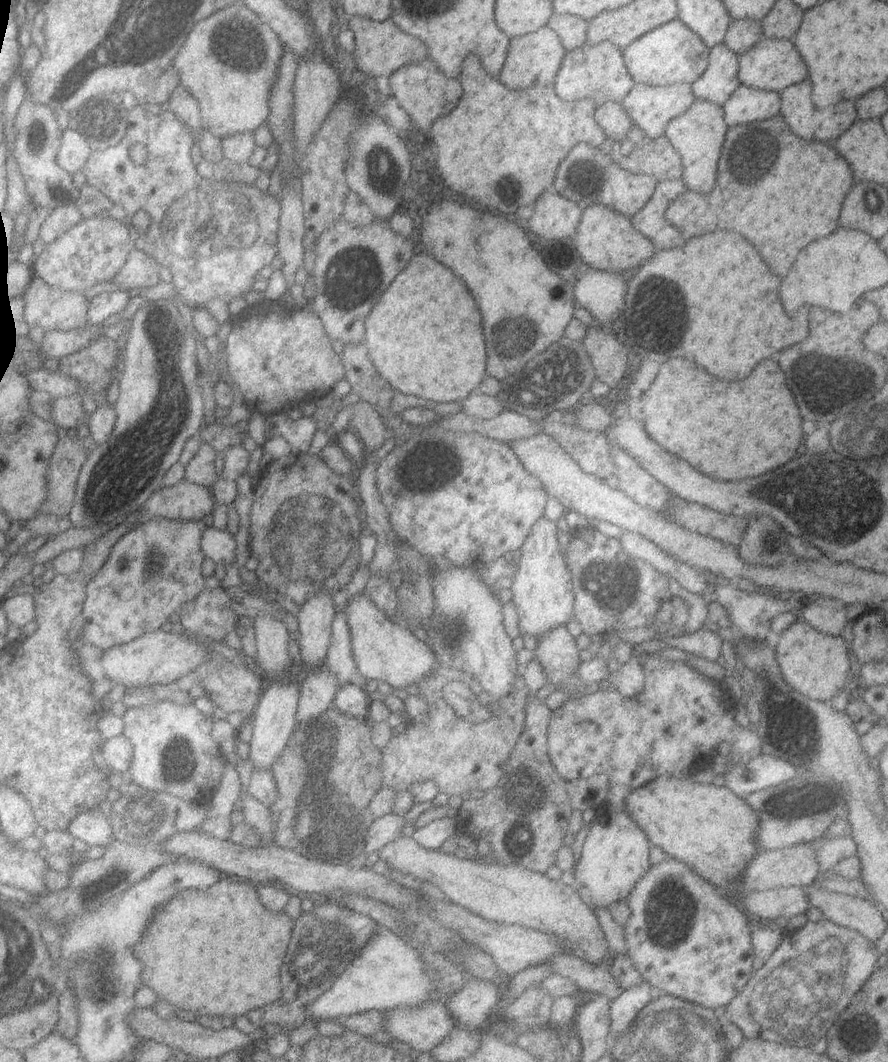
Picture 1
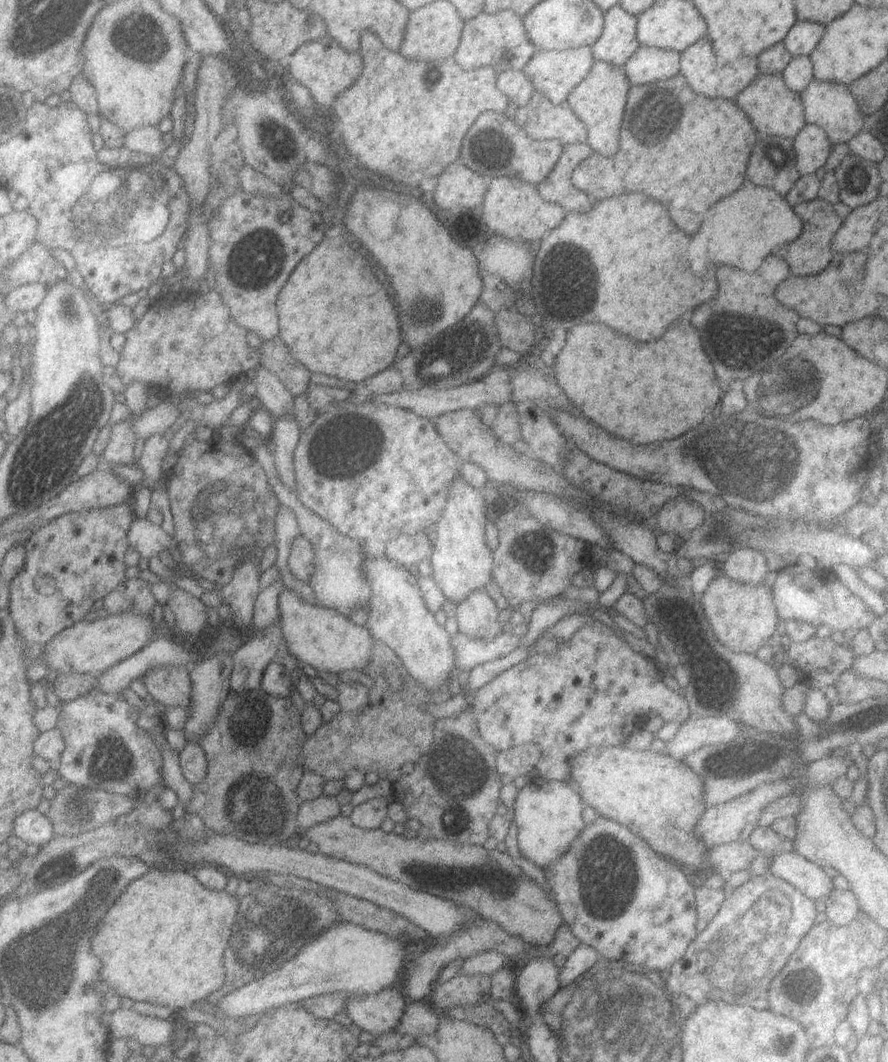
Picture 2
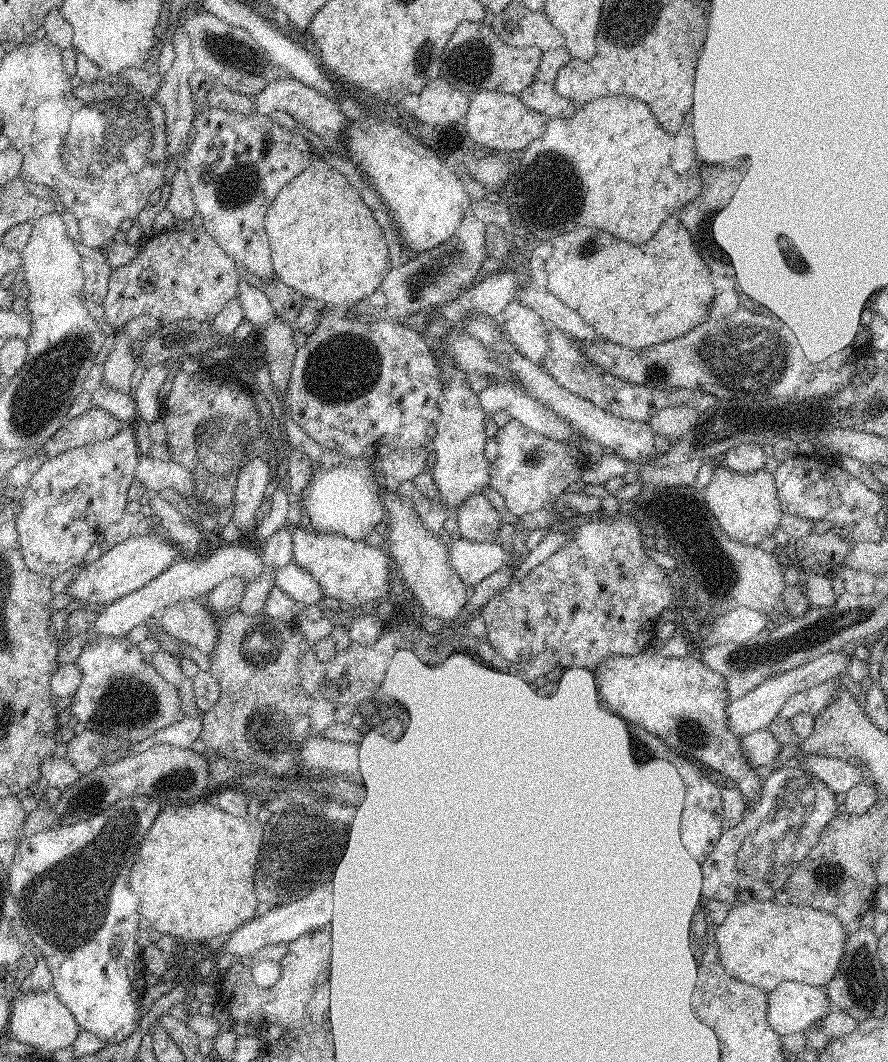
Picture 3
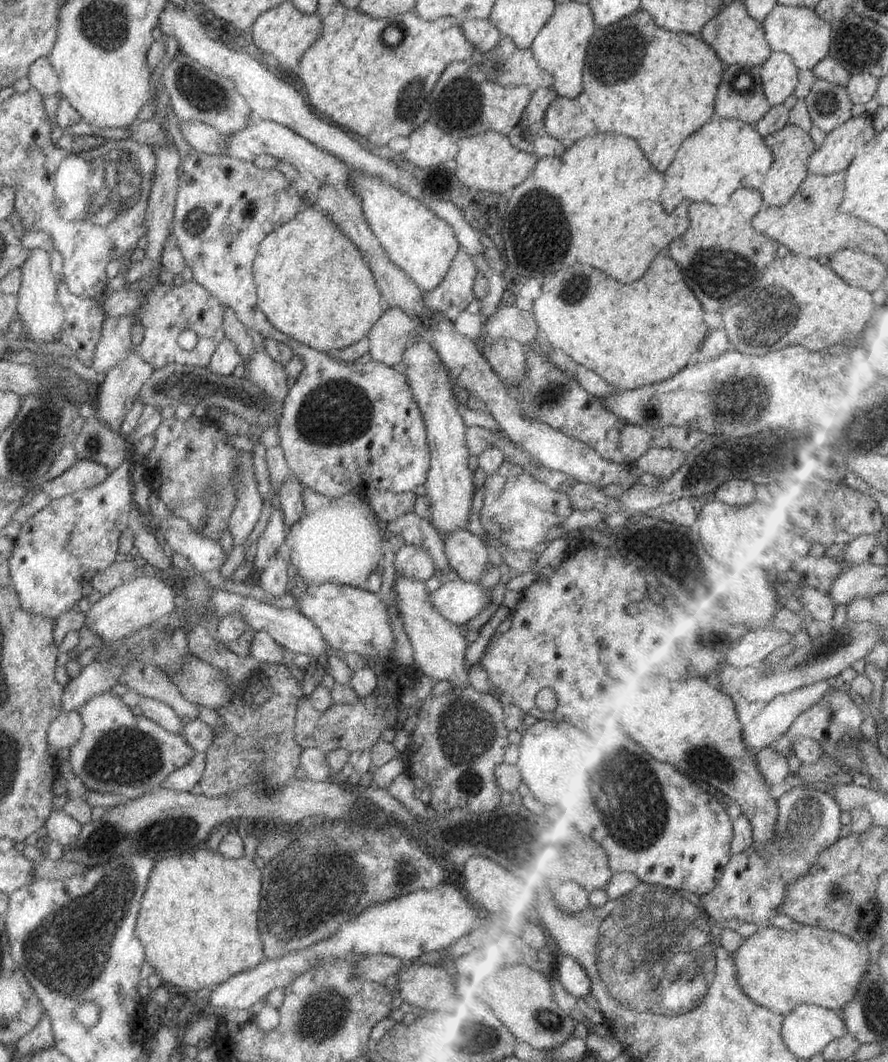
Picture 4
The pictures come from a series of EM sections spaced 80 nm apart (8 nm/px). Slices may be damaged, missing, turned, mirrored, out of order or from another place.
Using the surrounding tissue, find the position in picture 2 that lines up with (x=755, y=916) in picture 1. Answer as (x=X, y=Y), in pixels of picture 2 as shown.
(x=695, y=877)

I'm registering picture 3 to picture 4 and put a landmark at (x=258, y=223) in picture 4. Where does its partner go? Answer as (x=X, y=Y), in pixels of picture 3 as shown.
(x=270, y=178)

